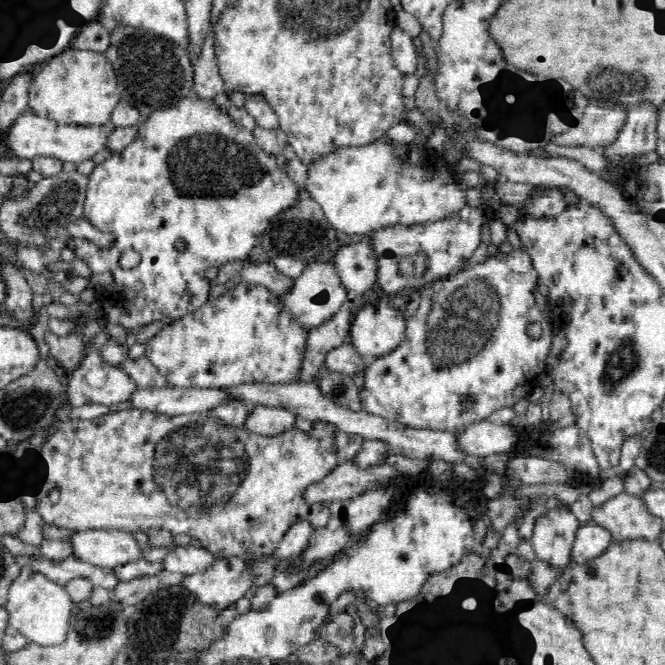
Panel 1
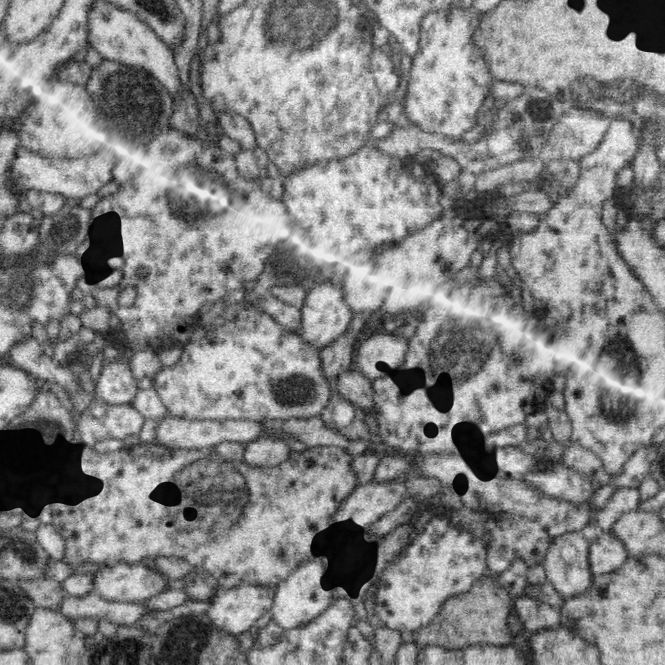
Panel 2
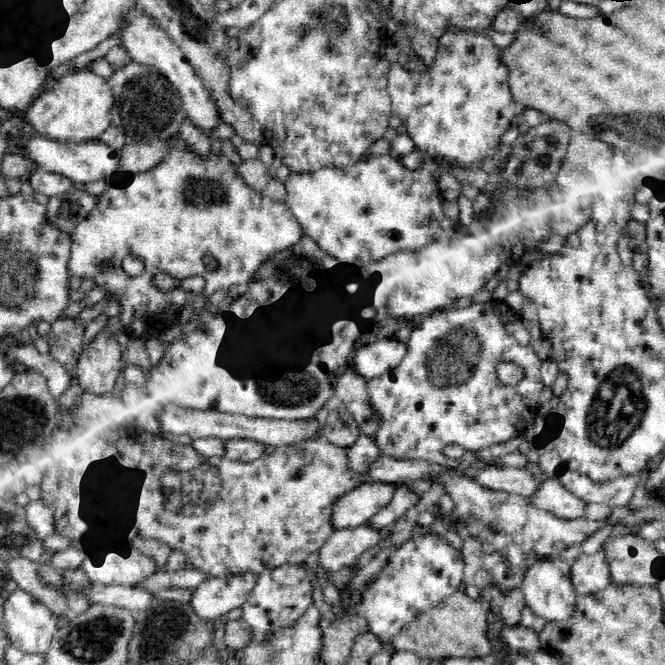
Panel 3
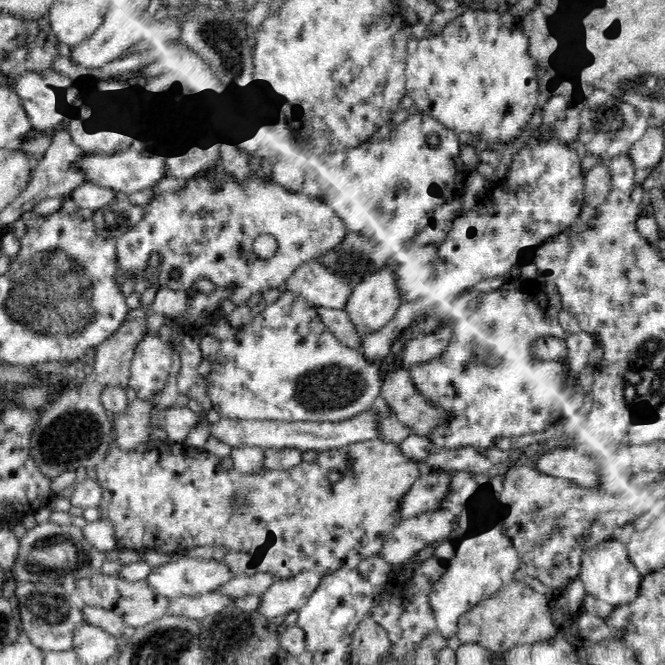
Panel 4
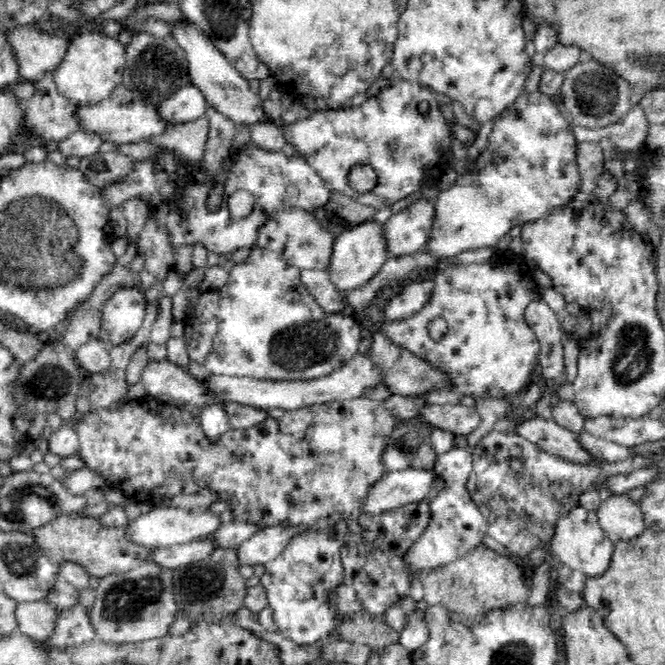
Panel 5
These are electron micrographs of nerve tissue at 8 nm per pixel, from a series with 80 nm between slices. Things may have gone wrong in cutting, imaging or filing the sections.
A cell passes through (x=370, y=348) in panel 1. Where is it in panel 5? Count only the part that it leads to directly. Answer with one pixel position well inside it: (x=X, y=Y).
(x=415, y=297)

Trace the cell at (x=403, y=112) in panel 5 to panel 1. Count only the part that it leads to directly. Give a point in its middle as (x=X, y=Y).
(x=386, y=184)

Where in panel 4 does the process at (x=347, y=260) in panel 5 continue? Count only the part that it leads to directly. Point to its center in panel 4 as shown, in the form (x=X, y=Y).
(x=374, y=303)

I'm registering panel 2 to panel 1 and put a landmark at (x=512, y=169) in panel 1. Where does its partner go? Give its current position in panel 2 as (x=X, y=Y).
(x=494, y=182)

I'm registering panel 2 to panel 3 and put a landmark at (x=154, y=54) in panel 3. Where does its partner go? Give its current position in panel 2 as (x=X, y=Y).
(x=137, y=55)

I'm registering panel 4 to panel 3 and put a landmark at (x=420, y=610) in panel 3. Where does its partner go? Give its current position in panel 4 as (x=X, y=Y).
(x=477, y=601)

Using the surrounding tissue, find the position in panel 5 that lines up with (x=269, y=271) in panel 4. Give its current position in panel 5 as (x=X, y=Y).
(x=245, y=227)

